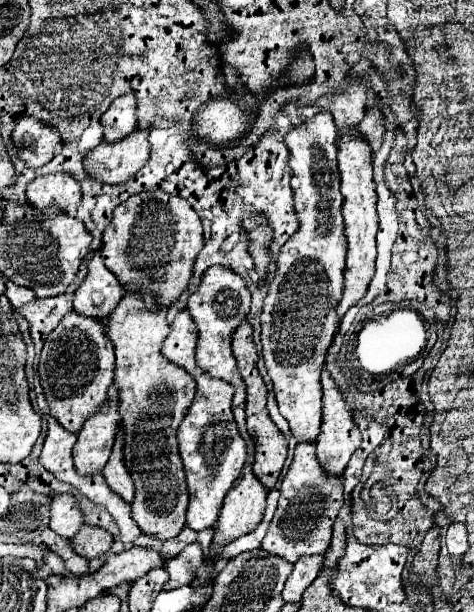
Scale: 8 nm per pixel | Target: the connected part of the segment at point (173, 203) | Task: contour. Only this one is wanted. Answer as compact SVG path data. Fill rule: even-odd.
M148 191L148 193L132 195L114 209L114 219L104 229L104 243L100 255L104 265L116 275L116 279L126 289L150 293L152 299L158 303L158 307L170 307L188 289L194 273L196 255L200 253L202 247L204 247L202 223L196 211L180 197L172 197L162 191Z

